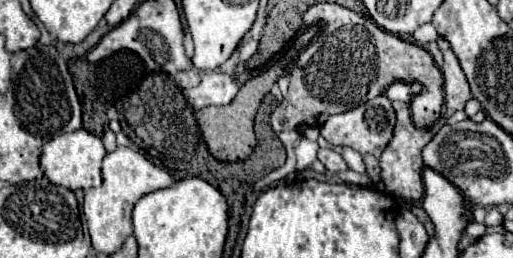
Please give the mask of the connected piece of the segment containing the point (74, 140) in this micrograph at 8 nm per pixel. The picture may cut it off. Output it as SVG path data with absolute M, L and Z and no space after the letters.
M79 129L75 133L65 133L65 135L59 135L51 141L47 141L43 145L43 155L41 155L41 167L43 167L43 173L55 183L55 185L61 185L61 187L67 187L71 191L77 191L77 189L91 189L91 187L99 187L101 185L101 161L105 157L105 147L103 147L103 141L85 131L85 129Z

